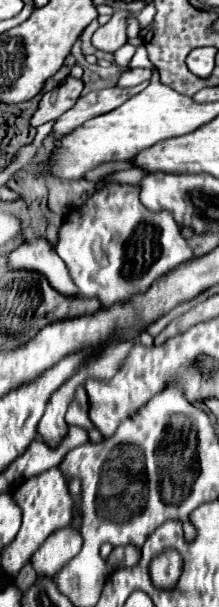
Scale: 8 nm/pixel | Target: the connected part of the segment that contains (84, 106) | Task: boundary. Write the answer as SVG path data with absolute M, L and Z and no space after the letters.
M148 82L138 84L131 88L109 88L98 90L98 92L90 92L86 96L80 96L76 106L70 108L68 112L64 112L56 124L54 124L54 136L60 138L62 134L70 132L72 128L78 128L80 124L84 124L90 118L96 118L100 114L112 112L114 108L122 106L128 98L132 98L134 94L138 94L148 86Z

